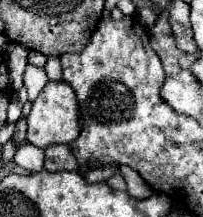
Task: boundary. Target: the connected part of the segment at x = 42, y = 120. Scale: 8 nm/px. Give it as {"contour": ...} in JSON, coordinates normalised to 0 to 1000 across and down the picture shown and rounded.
{"contour":[[[236,378],[227,406],[158,479],[138,535],[138,654],[187,682],[236,682],[256,664],[355,664],[394,618],[384,571],[384,461],[325,378]]]}

